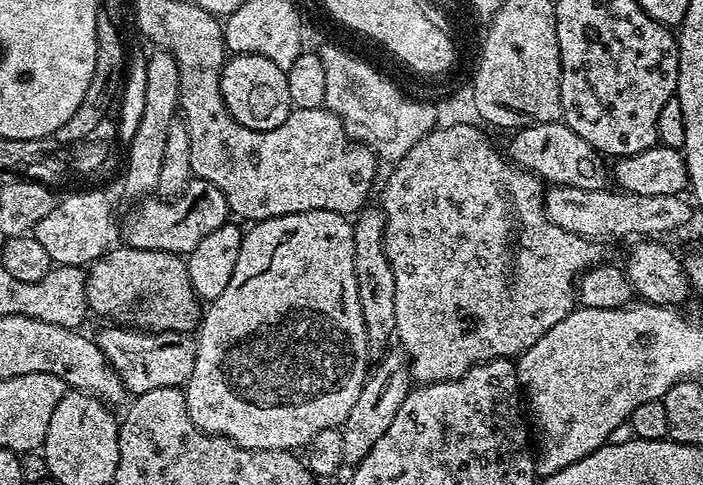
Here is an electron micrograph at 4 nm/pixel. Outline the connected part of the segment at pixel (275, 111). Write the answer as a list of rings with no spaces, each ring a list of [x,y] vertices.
[[[233,55],[225,63],[220,75],[220,96],[224,100],[224,108],[233,120],[250,130],[265,132],[274,130],[286,122],[292,111],[288,73],[274,66],[270,58],[261,56]]]

